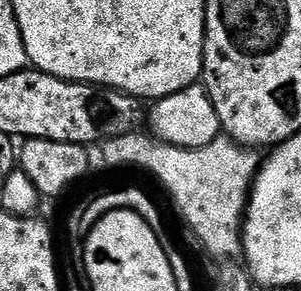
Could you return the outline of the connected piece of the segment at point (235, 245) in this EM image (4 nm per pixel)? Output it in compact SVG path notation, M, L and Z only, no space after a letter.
M130 132L118 138L108 138L100 147L101 154L109 166L142 166L150 170L165 185L167 193L173 197L179 213L185 217L193 234L217 257L217 260L237 260L243 254L243 227L245 225L245 207L249 204L249 192L253 188L253 180L259 169L258 151L248 146L240 146L238 142L224 136L215 139L203 148L183 148L170 146L148 133Z

